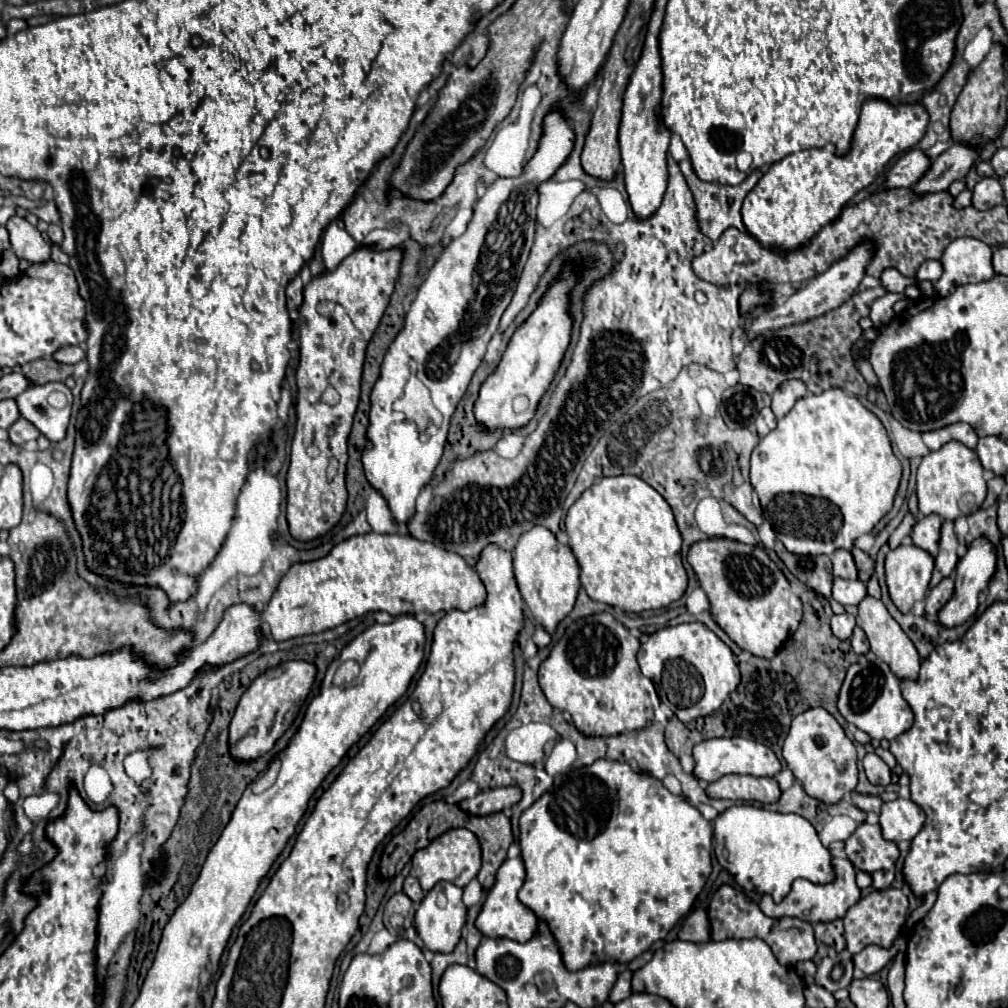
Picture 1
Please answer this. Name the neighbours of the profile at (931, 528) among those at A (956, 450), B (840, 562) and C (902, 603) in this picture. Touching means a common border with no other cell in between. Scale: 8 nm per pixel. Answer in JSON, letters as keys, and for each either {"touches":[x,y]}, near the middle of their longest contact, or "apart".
{"A":{"touches":[932,513]},"B":"apart","C":{"touches":[924,550]}}

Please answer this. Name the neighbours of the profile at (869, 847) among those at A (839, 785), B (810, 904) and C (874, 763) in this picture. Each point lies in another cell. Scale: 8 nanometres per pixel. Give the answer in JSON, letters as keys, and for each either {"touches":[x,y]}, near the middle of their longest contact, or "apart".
{"A":"apart","B":{"touches":[851,863]},"C":"apart"}

